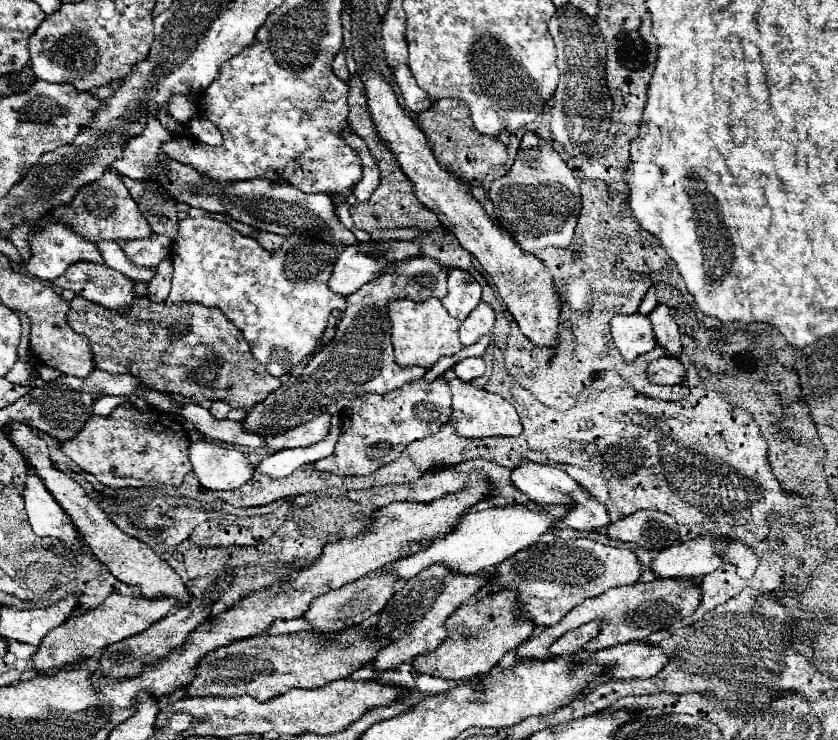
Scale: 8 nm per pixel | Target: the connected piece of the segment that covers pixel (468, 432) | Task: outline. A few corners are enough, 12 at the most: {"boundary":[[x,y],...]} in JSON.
{"boundary":[[452,379],[460,437],[516,437],[520,417],[506,399]]}

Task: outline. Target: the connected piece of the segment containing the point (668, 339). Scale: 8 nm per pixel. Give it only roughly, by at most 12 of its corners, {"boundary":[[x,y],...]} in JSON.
{"boundary":[[656,305],[650,321],[658,343],[676,359],[680,333],[666,305]]}

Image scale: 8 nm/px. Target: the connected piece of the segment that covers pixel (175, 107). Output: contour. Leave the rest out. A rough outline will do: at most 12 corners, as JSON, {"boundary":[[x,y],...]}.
{"boundary":[[172,95],[168,111],[180,123],[198,113],[186,95]]}

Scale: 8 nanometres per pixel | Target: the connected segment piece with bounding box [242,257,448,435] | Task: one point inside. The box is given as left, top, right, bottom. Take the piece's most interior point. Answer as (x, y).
(360, 358)

